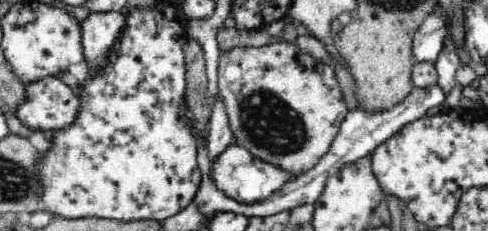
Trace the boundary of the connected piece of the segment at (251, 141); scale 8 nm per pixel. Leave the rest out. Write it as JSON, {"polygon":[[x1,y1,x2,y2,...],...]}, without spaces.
{"polygon":[[288,42,273,43,272,45,265,45,264,47,247,47,238,46,229,52,221,53,219,56,218,66,218,90,222,95,222,100,225,102,225,111,229,120,229,127,233,132,233,138,237,146,243,146,249,154,257,159,262,159,279,169,288,171,290,175,299,176,306,171,309,171,317,162,329,152,333,141,338,134,340,125,344,122,345,116,350,110,344,102,339,82,332,65,325,65,324,62,316,60,311,55,303,53,297,45]]}

